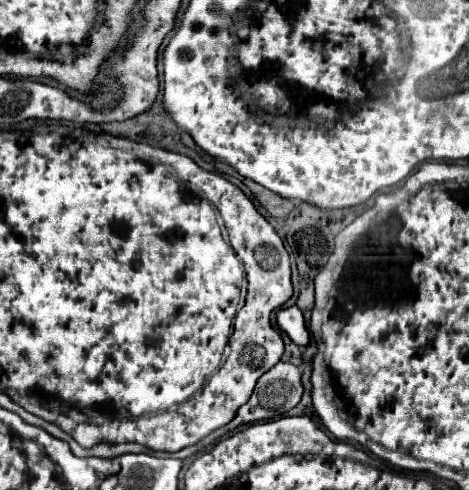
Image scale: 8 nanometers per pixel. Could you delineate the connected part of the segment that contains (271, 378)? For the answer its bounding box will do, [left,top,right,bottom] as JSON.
[152,363,304,459]

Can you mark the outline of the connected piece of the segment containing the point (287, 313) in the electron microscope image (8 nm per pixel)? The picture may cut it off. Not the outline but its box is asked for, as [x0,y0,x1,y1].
[278,305,310,347]

